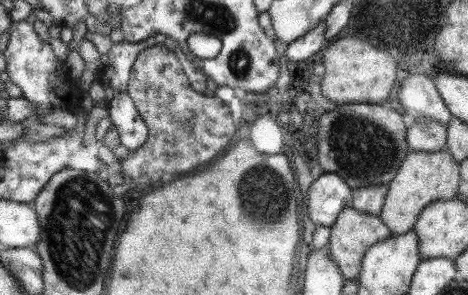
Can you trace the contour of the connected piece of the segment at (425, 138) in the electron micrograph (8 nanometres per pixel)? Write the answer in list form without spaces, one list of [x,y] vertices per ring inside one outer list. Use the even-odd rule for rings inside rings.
[[[417,119],[411,122],[405,141],[413,151],[433,153],[442,151],[445,145],[445,123],[437,123],[433,119]]]

